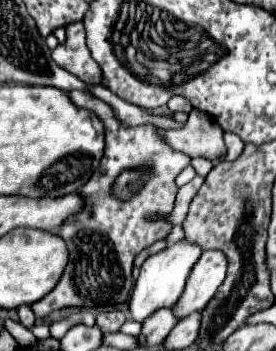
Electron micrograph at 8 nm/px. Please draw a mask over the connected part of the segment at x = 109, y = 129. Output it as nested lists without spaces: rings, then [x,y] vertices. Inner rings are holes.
[[[70,90],[68,96],[78,108],[88,108],[102,120],[106,148],[94,176],[80,190],[80,196],[84,198],[82,210],[66,218],[66,222],[56,232],[68,246],[68,264],[62,272],[62,278],[48,292],[48,296],[32,304],[32,310],[38,318],[44,318],[50,312],[66,306],[114,308],[118,304],[128,302],[134,286],[132,264],[136,254],[142,252],[146,246],[154,244],[156,240],[164,240],[172,230],[172,224],[166,224],[166,220],[158,222],[150,220],[150,216],[168,216],[172,212],[174,198],[178,192],[174,180],[178,172],[190,164],[190,156],[166,146],[158,138],[154,126],[144,124],[138,128],[124,128],[114,118],[112,108],[102,100],[92,98],[80,90]],[[130,168],[142,168],[152,174],[142,186],[142,192],[136,192],[130,200],[118,200],[110,190],[110,182],[118,178],[118,172]]]

